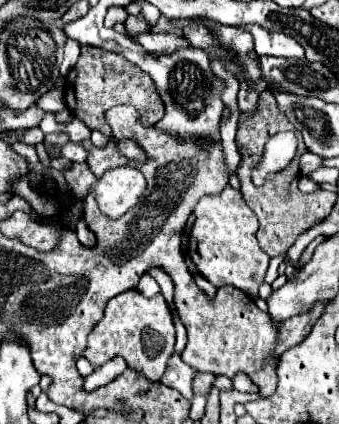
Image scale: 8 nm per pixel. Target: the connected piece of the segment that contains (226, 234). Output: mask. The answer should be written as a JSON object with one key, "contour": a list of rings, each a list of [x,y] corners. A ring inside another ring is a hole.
{"contour":[[[226,186],[220,194],[204,196],[196,204],[196,222],[190,232],[186,254],[196,264],[198,272],[212,282],[214,286],[238,286],[244,290],[252,300],[258,298],[258,286],[264,282],[264,274],[268,270],[270,258],[266,252],[258,246],[256,230],[258,220],[254,212],[246,206],[240,192],[236,192],[232,186]],[[220,268],[226,268],[224,276],[220,276]]]}

